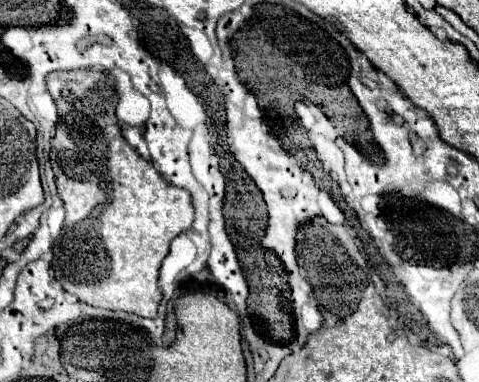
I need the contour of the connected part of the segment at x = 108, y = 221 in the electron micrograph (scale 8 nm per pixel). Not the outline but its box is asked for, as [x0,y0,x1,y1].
[47,69,195,317]

